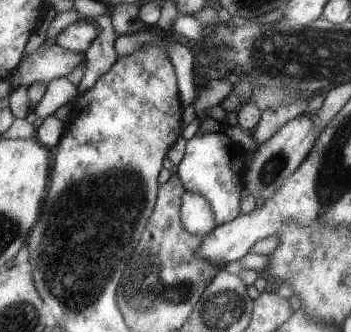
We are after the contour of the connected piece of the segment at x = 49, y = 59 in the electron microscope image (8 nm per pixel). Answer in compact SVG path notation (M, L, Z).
M58 44L41 45L19 64L21 86L30 87L36 81L48 83L52 78L67 77L72 70L84 66L85 52L72 51Z

